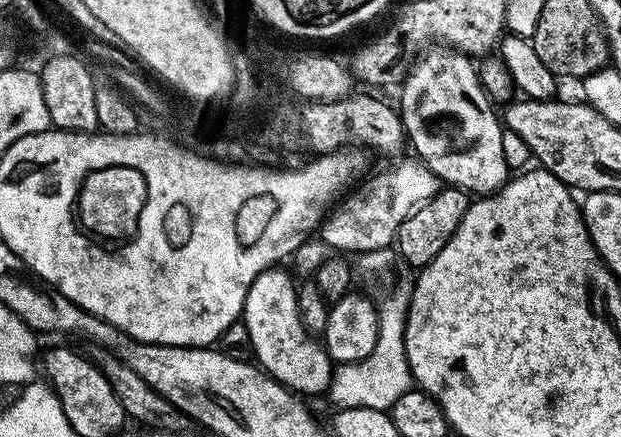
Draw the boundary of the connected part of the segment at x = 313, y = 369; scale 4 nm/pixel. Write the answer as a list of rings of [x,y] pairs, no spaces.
[[[272,268],[261,272],[257,276],[257,280],[253,280],[253,284],[245,296],[241,321],[249,328],[249,340],[251,341],[254,361],[276,382],[286,386],[289,391],[296,395],[319,394],[322,390],[324,393],[331,384],[333,363],[322,341],[318,337],[308,334],[306,328],[302,326],[296,291],[296,280],[291,279],[283,271],[283,268]]]

